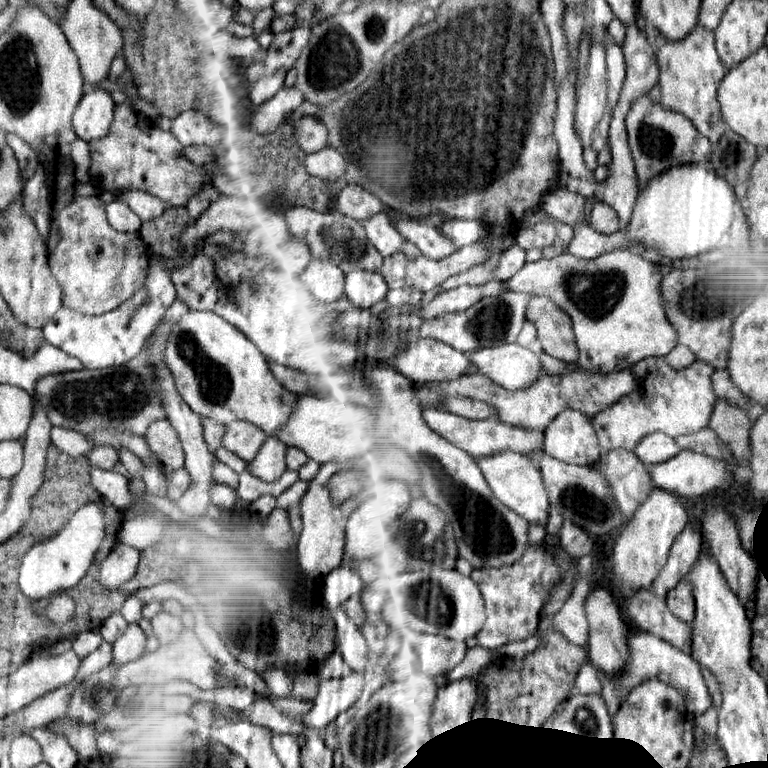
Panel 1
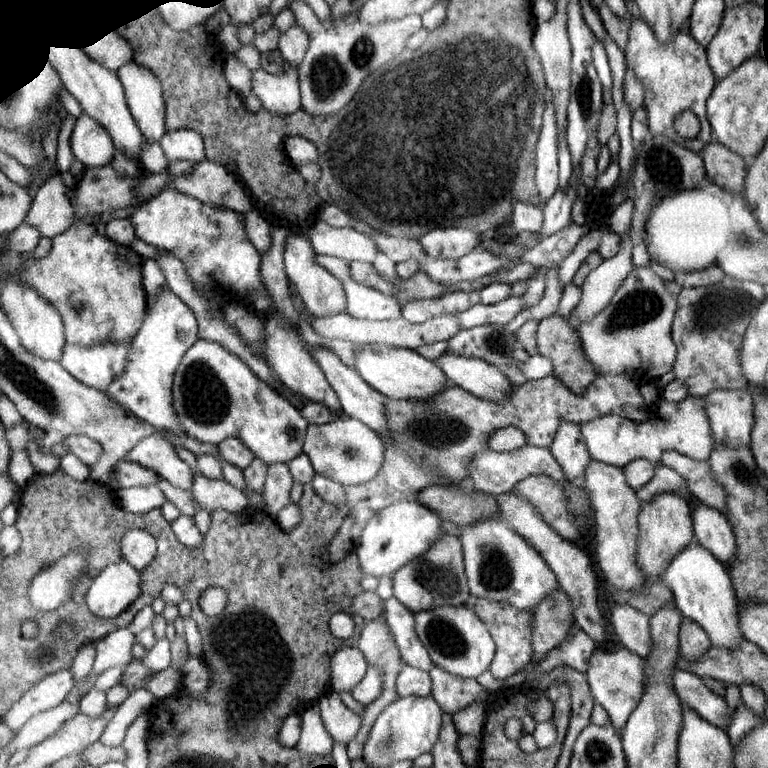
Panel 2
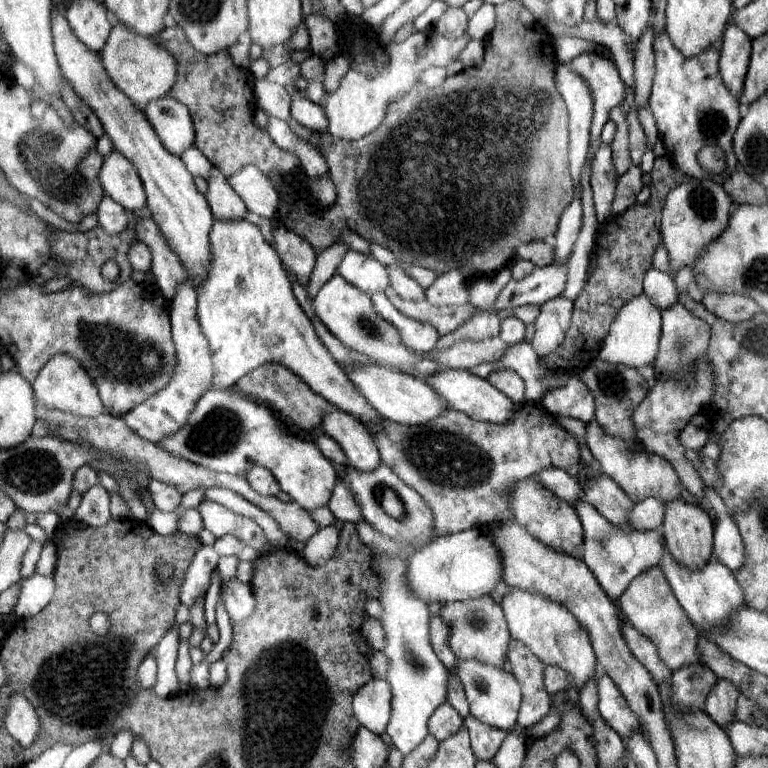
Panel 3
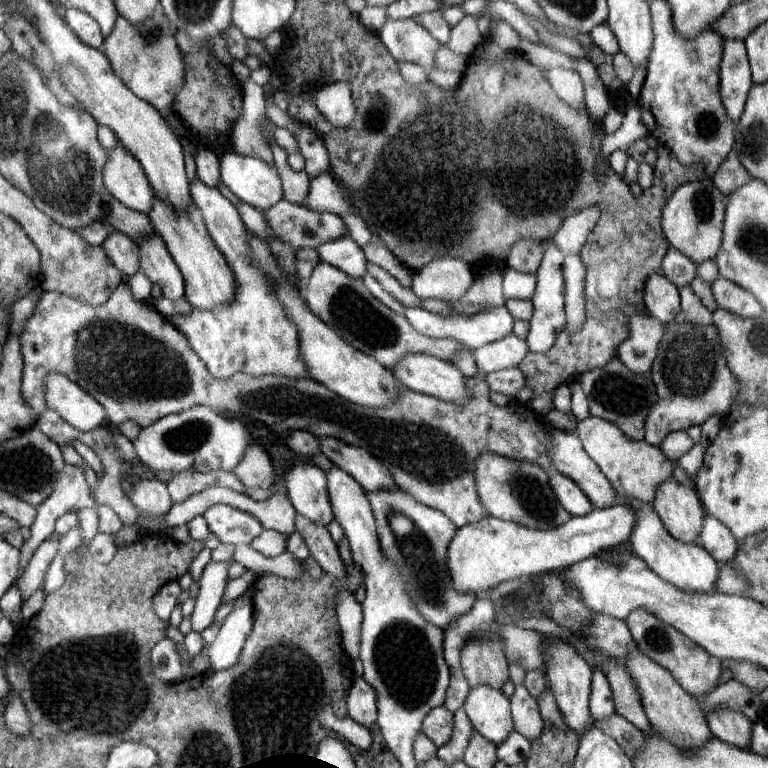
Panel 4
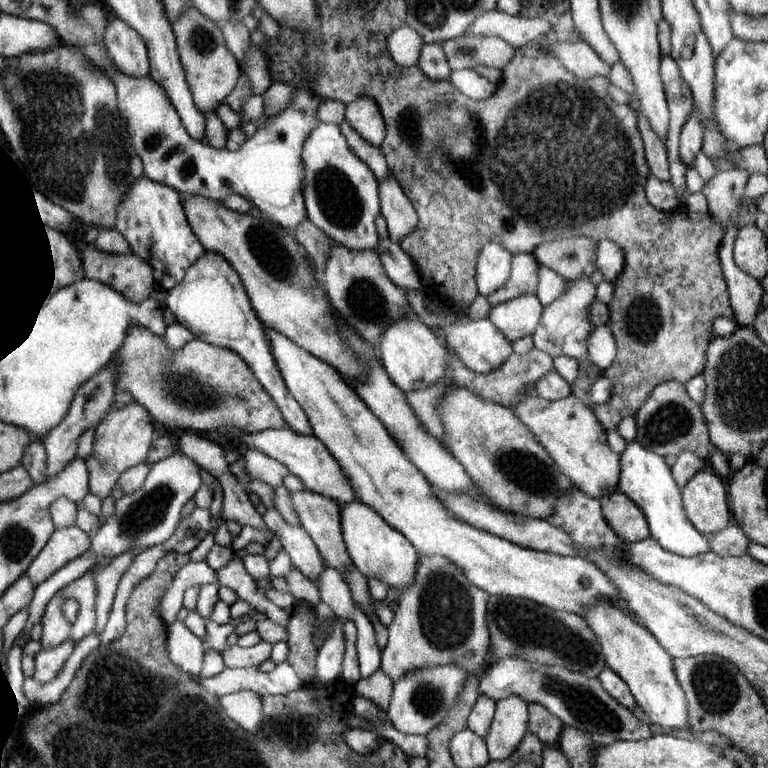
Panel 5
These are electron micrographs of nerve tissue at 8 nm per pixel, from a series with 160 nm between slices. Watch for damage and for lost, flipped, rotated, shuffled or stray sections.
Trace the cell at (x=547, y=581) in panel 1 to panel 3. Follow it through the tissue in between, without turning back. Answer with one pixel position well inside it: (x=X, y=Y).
(x=527, y=667)

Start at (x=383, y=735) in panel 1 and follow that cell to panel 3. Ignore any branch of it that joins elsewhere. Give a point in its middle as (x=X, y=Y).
(x=453, y=767)

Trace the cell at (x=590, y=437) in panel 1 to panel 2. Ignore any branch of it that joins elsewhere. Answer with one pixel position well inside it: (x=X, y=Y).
(x=569, y=448)

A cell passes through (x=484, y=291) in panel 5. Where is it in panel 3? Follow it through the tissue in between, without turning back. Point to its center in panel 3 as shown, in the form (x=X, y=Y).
(x=452, y=288)

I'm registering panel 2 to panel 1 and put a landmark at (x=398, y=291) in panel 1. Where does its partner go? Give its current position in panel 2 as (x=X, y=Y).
(x=401, y=317)

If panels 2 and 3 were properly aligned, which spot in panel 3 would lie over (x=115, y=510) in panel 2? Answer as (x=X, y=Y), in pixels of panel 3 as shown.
(x=149, y=546)

